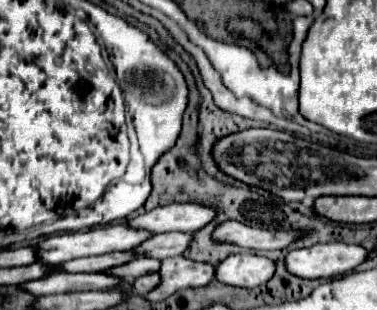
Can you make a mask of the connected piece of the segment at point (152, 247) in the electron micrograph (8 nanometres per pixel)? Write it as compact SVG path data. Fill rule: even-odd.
M166 232L166 234L154 234L152 240L146 240L140 248L134 248L134 252L148 256L148 258L156 258L156 260L164 260L164 258L172 258L172 256L180 256L184 254L184 250L190 246L192 242L192 234L188 232Z

